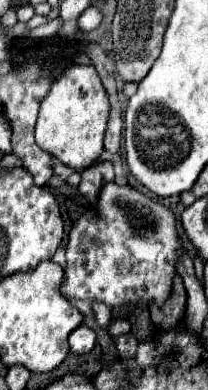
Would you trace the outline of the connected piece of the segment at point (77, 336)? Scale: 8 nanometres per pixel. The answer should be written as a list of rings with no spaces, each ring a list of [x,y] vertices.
[[[80,325],[76,327],[70,335],[68,335],[68,345],[70,345],[70,351],[76,353],[76,355],[84,355],[88,353],[96,343],[96,333],[92,329],[88,329],[86,325]]]

